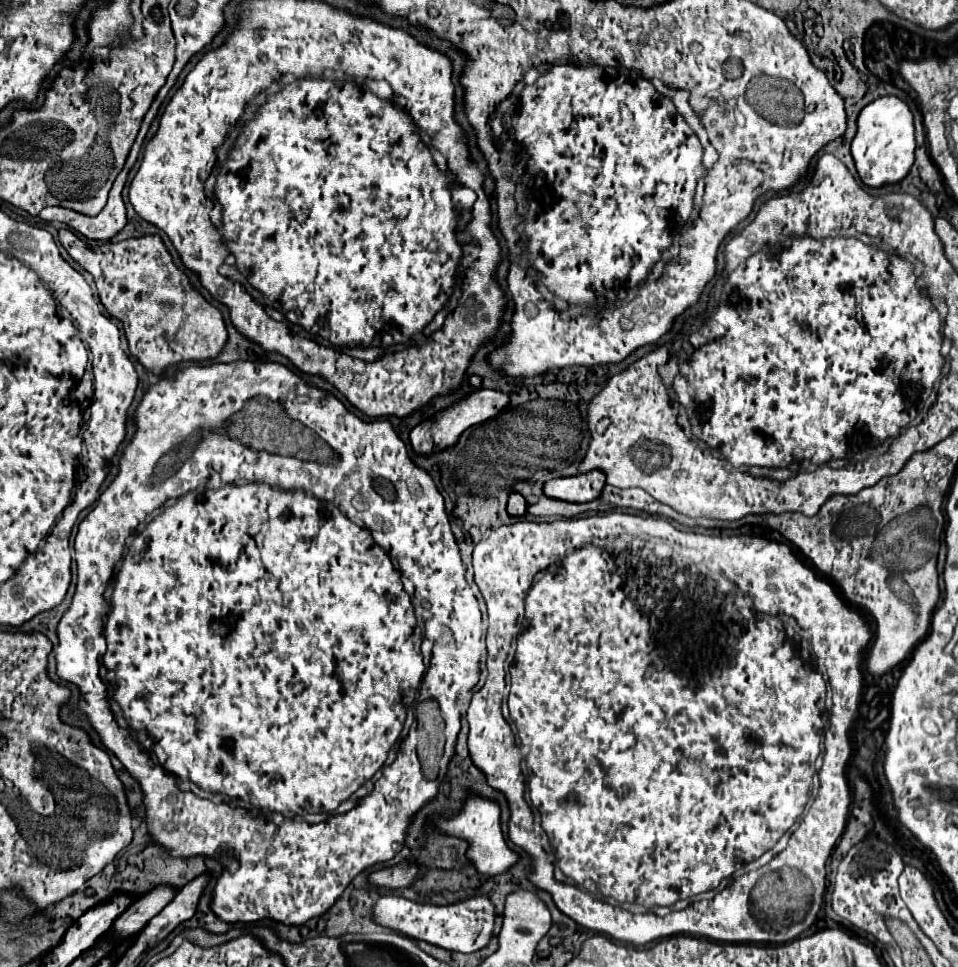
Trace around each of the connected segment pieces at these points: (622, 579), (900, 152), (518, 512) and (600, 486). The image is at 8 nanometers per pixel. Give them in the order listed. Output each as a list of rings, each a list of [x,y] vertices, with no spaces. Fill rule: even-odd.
[[[610,511],[610,512],[607,512],[607,514],[602,514],[602,513],[600,513],[600,514],[598,514],[598,516],[590,516],[590,518],[562,518],[562,520],[554,520],[554,522],[526,522],[526,520],[520,520],[520,522],[516,522],[516,524],[510,524],[510,526],[500,526],[500,528],[498,528],[498,530],[494,530],[494,532],[492,532],[492,534],[490,534],[490,536],[488,536],[488,538],[486,538],[486,540],[482,540],[482,542],[480,542],[480,544],[478,544],[478,546],[476,546],[476,548],[474,548],[474,560],[472,560],[472,564],[474,564],[474,580],[476,580],[476,584],[478,584],[478,588],[480,588],[480,592],[482,592],[482,596],[484,596],[484,600],[486,600],[486,606],[488,606],[488,636],[486,636],[486,644],[488,644],[488,660],[486,660],[486,668],[488,668],[488,678],[486,678],[486,684],[484,684],[484,686],[482,686],[482,688],[480,688],[480,690],[478,690],[478,692],[476,692],[476,694],[474,694],[474,696],[472,696],[472,700],[470,700],[470,706],[468,706],[468,724],[470,724],[470,734],[468,734],[468,748],[470,748],[470,756],[472,756],[472,760],[474,760],[474,764],[476,764],[476,766],[478,766],[478,768],[480,768],[480,770],[482,770],[482,772],[484,772],[484,774],[486,774],[486,778],[488,778],[488,784],[490,784],[490,786],[492,786],[492,788],[498,788],[498,790],[500,790],[500,792],[504,792],[504,794],[506,794],[506,798],[508,798],[508,804],[510,804],[510,812],[512,812],[512,816],[510,816],[510,824],[508,824],[508,838],[510,838],[510,840],[512,840],[512,842],[514,842],[514,844],[516,844],[516,846],[520,846],[520,848],[524,848],[524,850],[526,850],[526,852],[528,852],[528,854],[532,854],[532,858],[534,858],[534,872],[532,872],[532,874],[530,874],[530,882],[532,882],[532,884],[534,884],[534,886],[538,886],[538,888],[542,888],[542,890],[546,890],[546,892],[550,892],[550,894],[552,894],[552,898],[554,898],[554,902],[556,902],[556,906],[558,906],[558,908],[560,908],[560,910],[562,910],[562,912],[564,912],[564,914],[566,914],[566,916],[570,916],[570,918],[572,918],[572,920],[574,920],[574,922],[576,922],[576,924],[580,924],[580,926],[584,926],[584,928],[588,928],[588,930],[594,930],[594,932],[602,932],[602,934],[608,934],[608,936],[612,936],[612,938],[616,938],[616,940],[622,940],[622,942],[626,942],[626,944],[634,944],[634,946],[642,946],[642,944],[648,944],[648,942],[654,942],[654,940],[660,940],[660,938],[668,938],[668,936],[676,936],[676,934],[692,934],[692,936],[702,936],[702,938],[710,938],[710,940],[716,940],[716,942],[768,942],[768,944],[784,944],[784,942],[790,942],[790,928],[792,928],[792,924],[790,924],[790,922],[792,922],[792,916],[790,916],[790,886],[826,886],[826,860],[828,860],[828,856],[830,856],[830,854],[832,854],[832,848],[834,848],[834,844],[836,844],[836,840],[838,840],[838,838],[840,838],[840,834],[842,834],[842,832],[844,832],[844,826],[846,826],[846,818],[848,818],[848,806],[850,806],[850,802],[852,802],[852,798],[850,798],[850,788],[848,788],[848,780],[846,780],[846,764],[849,764],[849,761],[850,761],[850,758],[851,758],[851,756],[852,756],[852,747],[851,747],[851,743],[850,743],[850,739],[849,739],[849,737],[848,737],[848,733],[849,733],[849,731],[850,731],[850,730],[851,730],[851,728],[852,728],[852,724],[853,724],[853,723],[854,723],[854,718],[856,718],[856,714],[858,714],[858,712],[857,712],[857,711],[858,711],[858,702],[860,702],[860,690],[862,690],[862,670],[860,670],[860,666],[862,666],[862,660],[864,660],[864,652],[866,652],[866,646],[868,646],[868,642],[870,642],[870,636],[872,636],[872,632],[870,632],[870,626],[868,626],[868,622],[866,622],[866,620],[864,620],[864,618],[862,618],[862,616],[860,616],[860,614],[858,614],[858,612],[854,612],[854,610],[852,610],[852,608],[850,608],[850,606],[846,606],[846,604],[844,604],[844,600],[840,600],[840,598],[838,598],[838,594],[836,594],[836,592],[834,592],[834,586],[832,586],[832,584],[830,584],[830,582],[826,582],[826,580],[822,580],[822,576],[820,576],[820,574],[816,574],[816,572],[814,572],[814,570],[812,570],[812,568],[808,568],[808,566],[804,566],[804,562],[802,562],[802,560],[798,560],[798,556],[796,556],[796,554],[794,554],[794,552],[792,552],[792,548],[790,548],[790,546],[786,546],[786,544],[780,544],[780,542],[774,542],[774,540],[768,540],[768,538],[762,538],[762,536],[750,536],[750,535],[741,535],[741,534],[740,534],[740,535],[732,535],[732,536],[726,536],[726,538],[718,538],[718,536],[712,536],[712,535],[709,535],[709,534],[705,534],[705,535],[704,535],[704,534],[698,534],[698,533],[694,533],[694,532],[691,532],[691,531],[682,531],[682,530],[678,530],[678,528],[674,528],[674,526],[672,526],[672,524],[670,524],[670,522],[666,522],[666,520],[664,520],[664,519],[661,519],[661,518],[657,518],[657,517],[655,517],[655,516],[651,516],[651,515],[650,515],[650,516],[648,516],[648,517],[643,517],[643,516],[639,516],[639,515],[632,515],[632,514],[627,514],[627,513],[621,513],[621,512],[616,512],[616,511]],[[540,572],[544,572],[544,574],[542,574],[542,576],[540,576],[540,580],[538,580],[538,582],[534,582],[534,578],[536,578],[536,574],[540,574]],[[525,596],[526,596],[526,620],[524,620],[524,630],[522,630],[522,634],[520,634],[520,636],[518,636],[518,648],[516,648],[516,643],[515,643],[515,640],[516,640],[516,637],[517,637],[517,634],[518,634],[518,632],[519,632],[519,623],[518,623],[518,618],[519,618],[519,612],[518,612],[518,610],[520,610],[520,608],[521,608],[521,607],[522,607],[522,606],[523,606],[523,604],[524,604],[524,599],[525,599]],[[698,614],[700,614],[700,626],[698,626],[698,622],[694,622],[694,616],[698,616]],[[509,666],[510,666],[510,676],[512,676],[512,690],[510,690],[510,696],[507,696],[507,695],[508,695],[508,692],[507,692],[507,691],[508,691],[508,690],[509,690],[509,689],[507,689],[507,686],[506,686],[506,668],[508,668],[508,667],[509,667]],[[823,674],[824,674],[824,676],[826,676],[826,678],[828,678],[828,682],[830,682],[830,688],[832,688],[832,692],[834,692],[834,696],[832,696],[832,708],[830,708],[830,709],[827,709],[827,707],[826,707],[826,704],[825,704],[825,700],[826,700],[826,693],[827,693],[827,687],[828,687],[828,685],[829,685],[829,684],[828,684],[828,683],[827,683],[827,682],[826,682],[826,681],[825,681],[825,679],[824,679],[824,677],[823,677]],[[504,697],[508,697],[508,708],[510,708],[510,718],[512,718],[512,720],[514,720],[514,724],[516,724],[516,728],[518,728],[518,734],[520,734],[520,742],[522,742],[522,744],[520,744],[520,748],[522,748],[522,752],[520,752],[520,750],[518,750],[518,744],[516,744],[516,740],[514,740],[514,732],[512,732],[512,728],[510,728],[510,724],[508,724],[508,720],[506,720],[506,718],[504,718],[504,714],[502,714],[502,702],[504,702]],[[522,754],[524,754],[524,758],[526,758],[526,762],[528,762],[528,766],[530,766],[530,772],[532,772],[532,774],[530,774],[530,778],[528,778],[528,796],[530,796],[530,804],[532,804],[532,806],[534,806],[534,808],[536,808],[536,810],[540,810],[540,812],[542,812],[542,826],[540,826],[540,814],[538,814],[538,812],[536,812],[536,810],[534,810],[534,808],[532,808],[532,806],[530,806],[530,804],[528,804],[528,800],[526,800],[526,776],[524,776],[524,774],[522,774],[522,770],[520,770],[520,762],[522,762]],[[556,856],[558,856],[558,862],[556,862],[556,864],[558,864],[558,866],[560,866],[560,868],[562,868],[562,872],[564,872],[564,874],[566,874],[566,876],[568,876],[568,878],[570,878],[570,880],[572,880],[572,882],[574,882],[574,884],[576,884],[576,886],[574,886],[574,884],[566,884],[566,882],[560,882],[560,880],[556,880],[556,878],[554,878],[554,860],[556,860]],[[742,864],[745,864],[745,865],[743,865],[743,866],[744,866],[744,867],[742,867],[742,868],[741,868],[741,869],[740,869],[740,870],[738,870],[738,871],[736,871],[736,878],[732,878],[732,880],[730,880],[730,884],[729,884],[729,880],[726,880],[726,879],[725,879],[725,880],[722,880],[722,878],[728,878],[728,876],[732,876],[732,872],[734,872],[734,870],[736,870],[736,868],[740,868],[740,866],[742,866]],[[716,886],[718,886],[718,888],[717,888],[717,889],[715,889],[715,890],[712,890],[712,891],[711,891],[711,893],[710,893],[710,898],[712,898],[712,900],[702,900],[702,902],[694,902],[694,904],[690,904],[690,906],[687,906],[687,905],[688,905],[688,903],[689,903],[689,900],[690,900],[690,898],[688,898],[688,896],[696,896],[696,894],[700,894],[700,892],[706,892],[706,890],[710,890],[710,888],[716,888]],[[582,888],[588,888],[588,890],[592,890],[592,892],[594,892],[594,890],[596,890],[596,892],[600,892],[600,894],[604,894],[604,896],[612,896],[612,898],[611,898],[611,897],[610,897],[610,898],[607,898],[607,899],[605,899],[605,900],[606,900],[606,902],[604,902],[604,900],[598,900],[598,898],[602,898],[602,897],[601,897],[601,895],[600,895],[600,894],[597,894],[597,895],[595,895],[595,894],[593,894],[593,893],[590,893],[590,894],[591,894],[591,895],[592,895],[592,896],[593,896],[593,897],[596,897],[596,898],[592,898],[592,896],[590,896],[590,894],[586,894],[586,892],[589,892],[589,891],[587,891],[587,890],[586,890],[586,889],[583,889],[583,890],[582,890]],[[613,898],[616,898],[616,900],[618,900],[618,902],[620,902],[620,904],[621,904],[621,907],[622,907],[622,908],[624,908],[624,909],[625,909],[625,910],[622,910],[622,908],[620,908],[620,906],[614,906],[614,899],[613,899]]]
[[[884,96],[862,108],[858,116],[858,132],[852,140],[852,156],[862,182],[870,188],[898,184],[906,178],[914,164],[914,124],[912,112],[898,96]]]
[[[512,492],[508,500],[508,514],[512,516],[524,516],[528,510],[528,502],[520,492]]]
[[[590,470],[576,476],[562,476],[548,480],[544,484],[544,494],[550,498],[566,502],[592,502],[596,500],[606,486],[606,476],[602,470]]]

